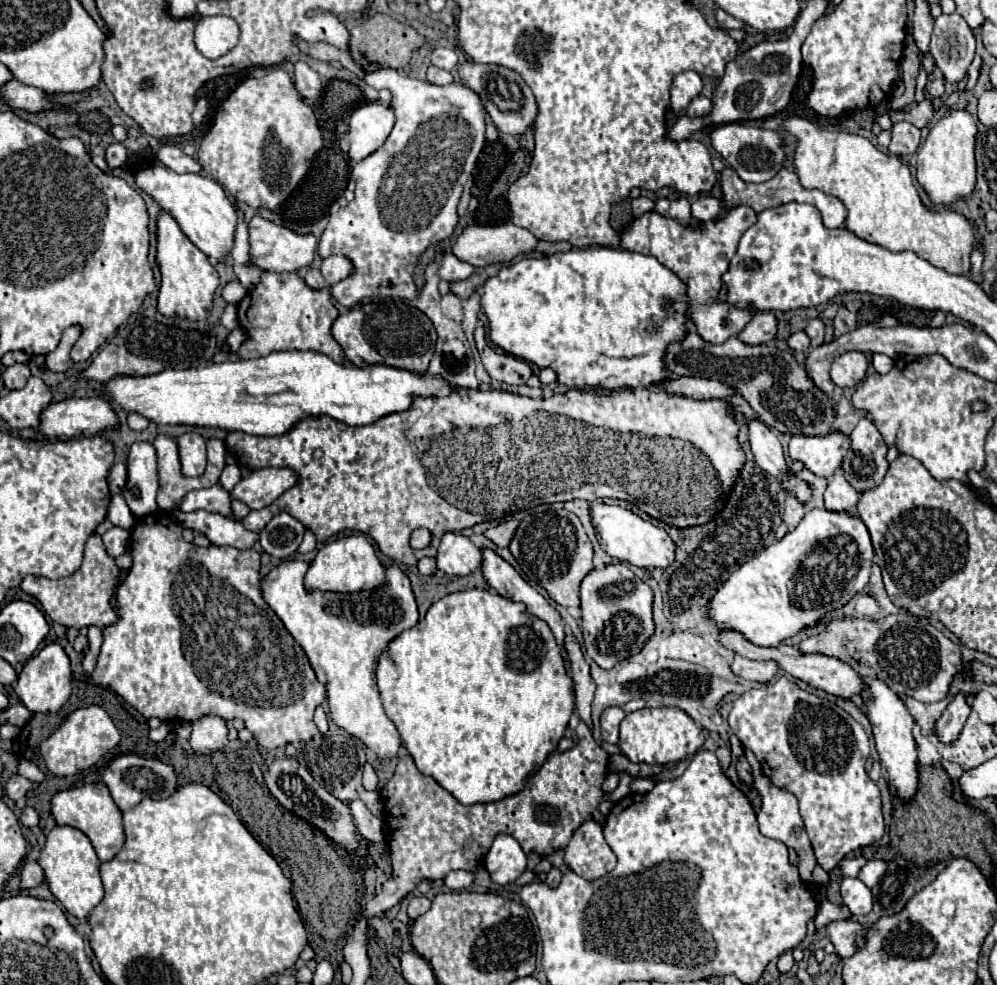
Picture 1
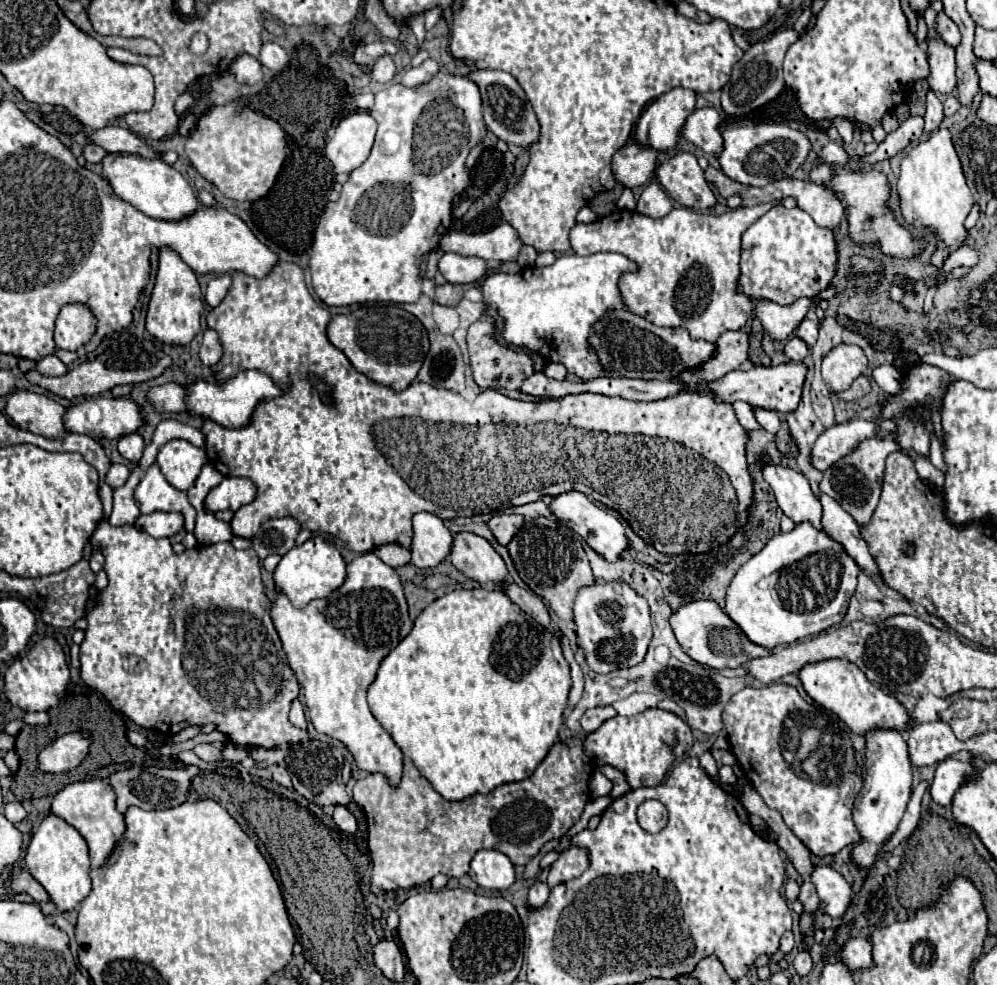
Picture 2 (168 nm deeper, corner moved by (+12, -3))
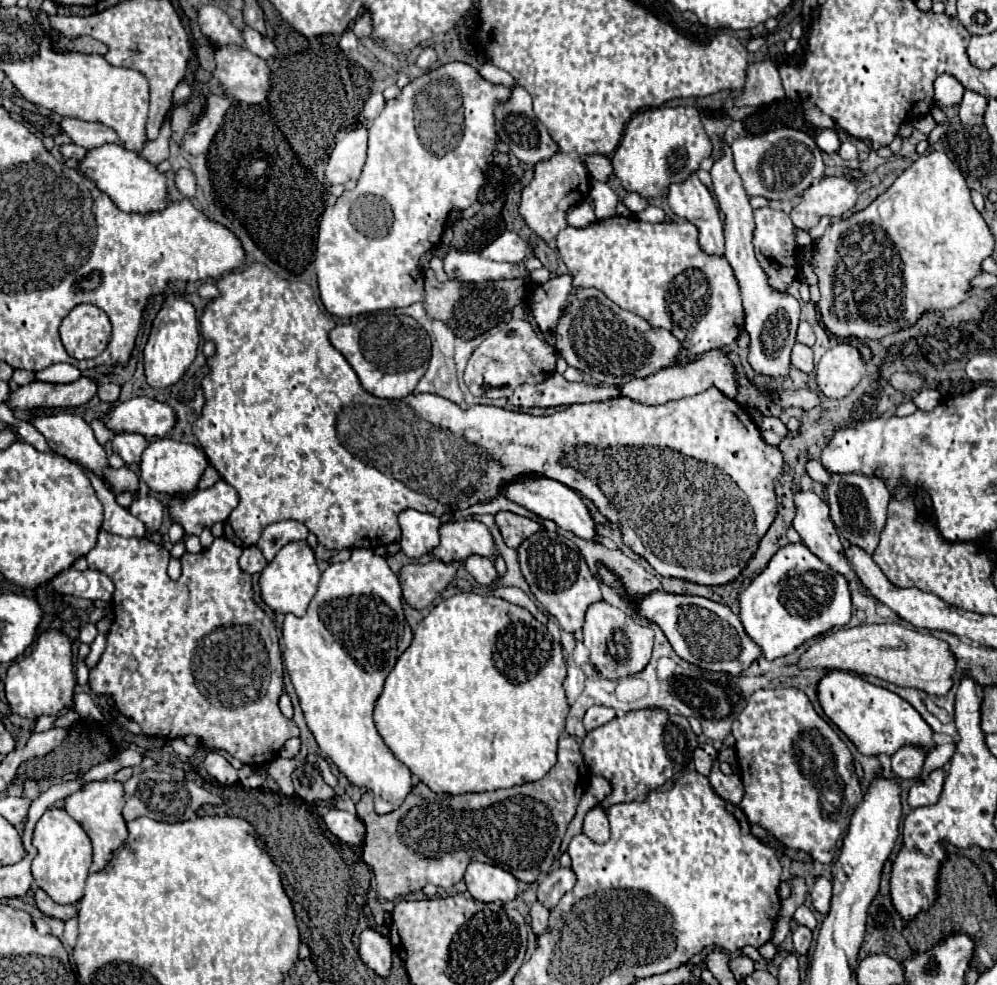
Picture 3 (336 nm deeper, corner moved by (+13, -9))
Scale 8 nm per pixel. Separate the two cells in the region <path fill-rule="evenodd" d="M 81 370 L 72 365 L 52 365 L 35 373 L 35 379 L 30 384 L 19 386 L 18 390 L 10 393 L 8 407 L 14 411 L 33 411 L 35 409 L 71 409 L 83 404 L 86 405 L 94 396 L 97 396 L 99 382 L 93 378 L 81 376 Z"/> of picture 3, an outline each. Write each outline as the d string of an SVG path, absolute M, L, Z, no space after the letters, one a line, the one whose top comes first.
M59 364L52 365L45 368L45 370L39 370L35 373L35 380L40 382L48 382L50 384L68 384L74 382L81 377L81 370L75 368L72 365Z
M81 376L68 384L50 384L33 380L30 384L19 386L18 390L10 393L8 407L14 411L33 411L35 409L71 409L86 405L97 396L99 382L93 378Z

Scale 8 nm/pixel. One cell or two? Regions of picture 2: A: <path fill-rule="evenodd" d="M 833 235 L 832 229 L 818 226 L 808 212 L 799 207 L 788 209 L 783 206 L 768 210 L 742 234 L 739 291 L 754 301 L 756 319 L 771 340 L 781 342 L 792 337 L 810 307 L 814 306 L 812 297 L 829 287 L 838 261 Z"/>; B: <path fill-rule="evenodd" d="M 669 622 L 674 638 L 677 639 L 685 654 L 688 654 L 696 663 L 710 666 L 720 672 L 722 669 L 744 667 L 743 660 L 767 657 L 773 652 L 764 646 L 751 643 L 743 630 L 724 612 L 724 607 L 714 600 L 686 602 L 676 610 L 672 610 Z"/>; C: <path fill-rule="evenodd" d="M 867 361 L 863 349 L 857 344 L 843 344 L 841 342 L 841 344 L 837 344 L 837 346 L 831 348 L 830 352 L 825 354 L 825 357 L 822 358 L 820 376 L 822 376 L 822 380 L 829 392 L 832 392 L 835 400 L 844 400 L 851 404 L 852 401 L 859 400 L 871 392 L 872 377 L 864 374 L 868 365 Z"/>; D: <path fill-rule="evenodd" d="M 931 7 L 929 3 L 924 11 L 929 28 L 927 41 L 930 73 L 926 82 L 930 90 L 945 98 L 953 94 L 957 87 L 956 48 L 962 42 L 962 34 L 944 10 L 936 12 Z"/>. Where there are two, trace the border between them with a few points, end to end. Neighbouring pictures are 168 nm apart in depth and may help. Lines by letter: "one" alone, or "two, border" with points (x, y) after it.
A: two, border (811, 299), (804, 296), (799, 297), (792, 303), (785, 304), (763, 298), (754, 301)
B: one
C: two, border (863, 373), (847, 389), (833, 394)
D: two, border (938, 12), (935, 15), (937, 36), (955, 49)

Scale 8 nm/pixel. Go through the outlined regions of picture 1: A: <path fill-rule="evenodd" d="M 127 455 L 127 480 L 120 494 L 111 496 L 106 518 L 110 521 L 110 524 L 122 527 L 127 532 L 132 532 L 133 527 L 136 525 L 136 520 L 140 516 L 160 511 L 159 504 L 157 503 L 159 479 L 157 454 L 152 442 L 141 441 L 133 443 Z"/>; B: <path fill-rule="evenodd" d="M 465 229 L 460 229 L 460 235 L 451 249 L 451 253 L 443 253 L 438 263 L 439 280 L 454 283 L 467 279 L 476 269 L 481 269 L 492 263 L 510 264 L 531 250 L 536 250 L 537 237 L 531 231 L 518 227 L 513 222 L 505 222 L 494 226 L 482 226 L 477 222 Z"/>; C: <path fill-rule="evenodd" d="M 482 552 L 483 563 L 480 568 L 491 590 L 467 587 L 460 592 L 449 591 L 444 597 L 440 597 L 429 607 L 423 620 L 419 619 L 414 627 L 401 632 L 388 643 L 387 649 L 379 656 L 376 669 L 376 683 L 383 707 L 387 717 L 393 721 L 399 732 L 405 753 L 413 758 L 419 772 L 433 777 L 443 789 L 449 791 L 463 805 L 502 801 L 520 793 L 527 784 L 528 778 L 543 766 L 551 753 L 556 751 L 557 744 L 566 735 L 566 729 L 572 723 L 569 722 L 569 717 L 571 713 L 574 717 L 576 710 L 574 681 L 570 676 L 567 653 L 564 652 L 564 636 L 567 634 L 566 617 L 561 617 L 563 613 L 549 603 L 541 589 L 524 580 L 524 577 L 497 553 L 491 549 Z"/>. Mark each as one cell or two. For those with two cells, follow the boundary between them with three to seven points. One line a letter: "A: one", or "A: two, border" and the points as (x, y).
A: two, border (120, 494), (127, 507), (137, 518)
B: two, border (451, 254), (454, 254), (460, 260), (466, 261), (475, 269)
C: two, border (490, 590), (522, 602), (528, 612), (545, 623), (560, 649), (563, 666), (569, 672)

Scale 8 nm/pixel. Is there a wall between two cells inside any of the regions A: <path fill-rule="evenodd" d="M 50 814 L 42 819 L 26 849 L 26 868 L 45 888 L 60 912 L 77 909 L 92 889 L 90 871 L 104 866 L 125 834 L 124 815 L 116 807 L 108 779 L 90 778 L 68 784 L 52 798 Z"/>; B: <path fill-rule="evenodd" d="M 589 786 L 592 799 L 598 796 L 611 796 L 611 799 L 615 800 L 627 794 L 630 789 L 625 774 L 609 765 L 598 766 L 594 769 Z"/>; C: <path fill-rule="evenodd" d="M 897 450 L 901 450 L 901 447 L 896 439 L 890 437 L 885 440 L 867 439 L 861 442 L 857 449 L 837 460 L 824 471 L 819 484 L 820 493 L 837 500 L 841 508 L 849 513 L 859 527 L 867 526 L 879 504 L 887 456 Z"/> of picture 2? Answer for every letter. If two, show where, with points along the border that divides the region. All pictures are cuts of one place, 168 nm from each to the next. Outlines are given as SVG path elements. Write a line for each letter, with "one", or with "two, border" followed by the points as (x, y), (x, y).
A: two, border (50, 813), (55, 813), (70, 823), (84, 839), (88, 849), (91, 869)
B: two, border (598, 768), (611, 782), (611, 789), (608, 795)
C: one

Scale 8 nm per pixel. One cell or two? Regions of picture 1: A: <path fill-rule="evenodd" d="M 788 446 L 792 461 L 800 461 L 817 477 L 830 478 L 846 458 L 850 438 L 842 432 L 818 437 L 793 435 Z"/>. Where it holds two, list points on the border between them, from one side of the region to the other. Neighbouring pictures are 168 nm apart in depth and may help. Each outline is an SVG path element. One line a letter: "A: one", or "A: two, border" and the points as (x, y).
A: one

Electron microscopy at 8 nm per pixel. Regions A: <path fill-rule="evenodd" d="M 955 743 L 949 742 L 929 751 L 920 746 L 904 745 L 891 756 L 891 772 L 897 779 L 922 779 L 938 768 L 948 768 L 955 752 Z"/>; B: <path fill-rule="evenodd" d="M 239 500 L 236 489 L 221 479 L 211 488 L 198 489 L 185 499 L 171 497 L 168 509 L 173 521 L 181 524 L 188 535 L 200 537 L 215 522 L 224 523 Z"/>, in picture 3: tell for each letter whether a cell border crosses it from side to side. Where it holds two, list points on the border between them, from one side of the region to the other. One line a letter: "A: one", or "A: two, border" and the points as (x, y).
A: two, border (927, 751), (918, 776), (919, 778)
B: one

